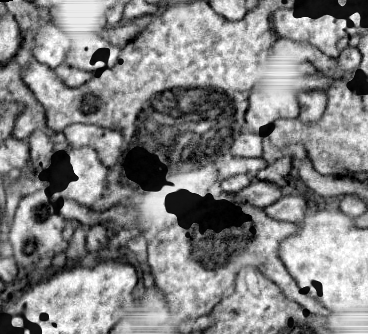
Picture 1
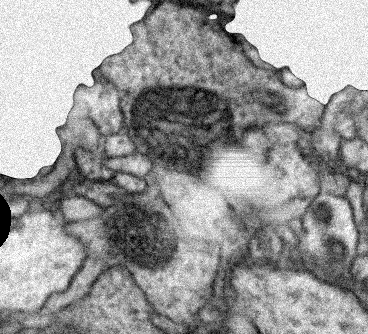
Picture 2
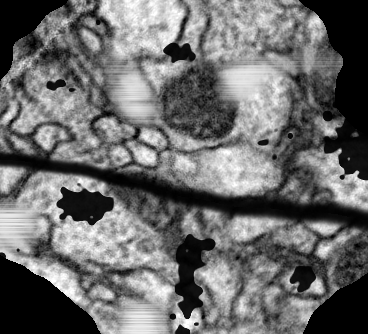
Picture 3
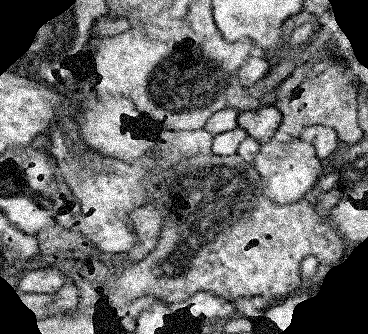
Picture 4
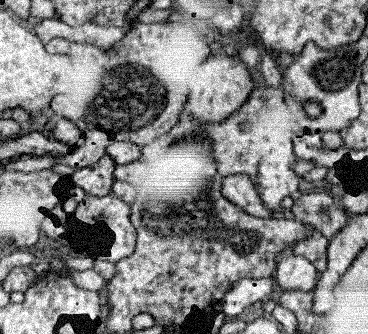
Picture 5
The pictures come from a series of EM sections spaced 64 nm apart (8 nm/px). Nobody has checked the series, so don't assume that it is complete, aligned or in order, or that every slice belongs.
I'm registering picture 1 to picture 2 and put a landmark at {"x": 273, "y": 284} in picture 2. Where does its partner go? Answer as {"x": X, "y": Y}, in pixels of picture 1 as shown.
{"x": 94, "y": 284}

